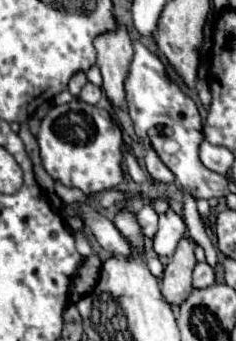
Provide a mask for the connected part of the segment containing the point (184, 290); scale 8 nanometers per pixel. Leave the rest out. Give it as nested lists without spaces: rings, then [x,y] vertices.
[[[182,238],[168,266],[164,268],[160,288],[168,304],[182,304],[192,292],[192,270],[196,266],[194,248],[196,242],[192,238]]]

